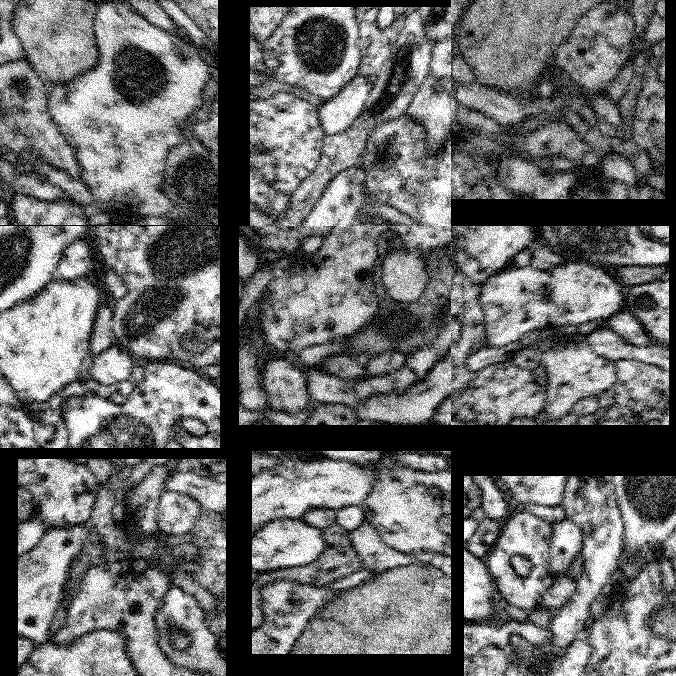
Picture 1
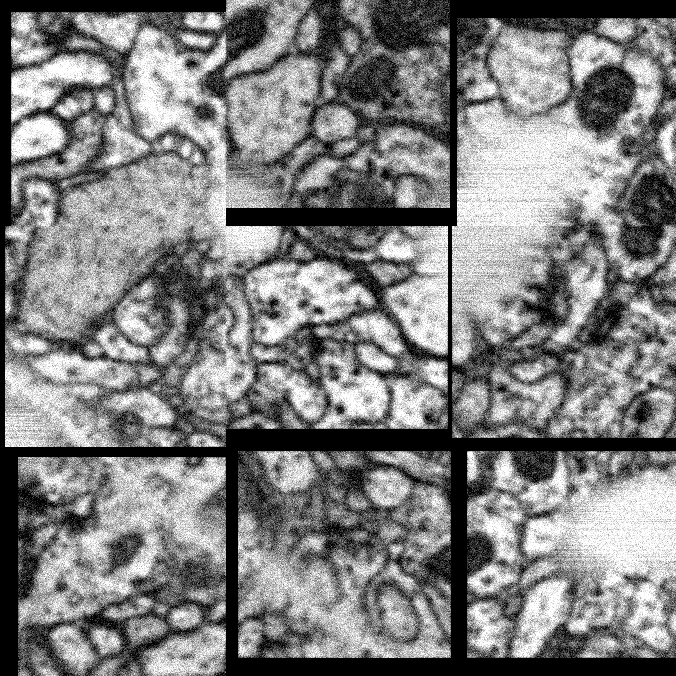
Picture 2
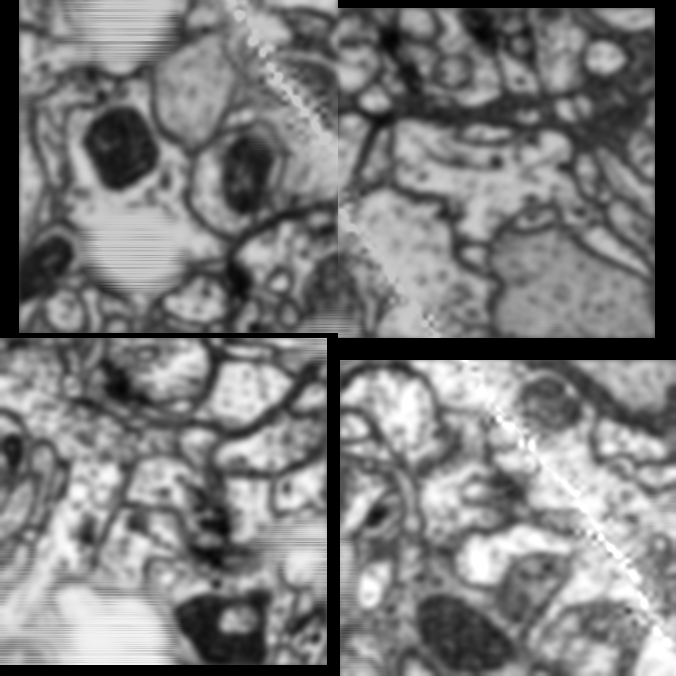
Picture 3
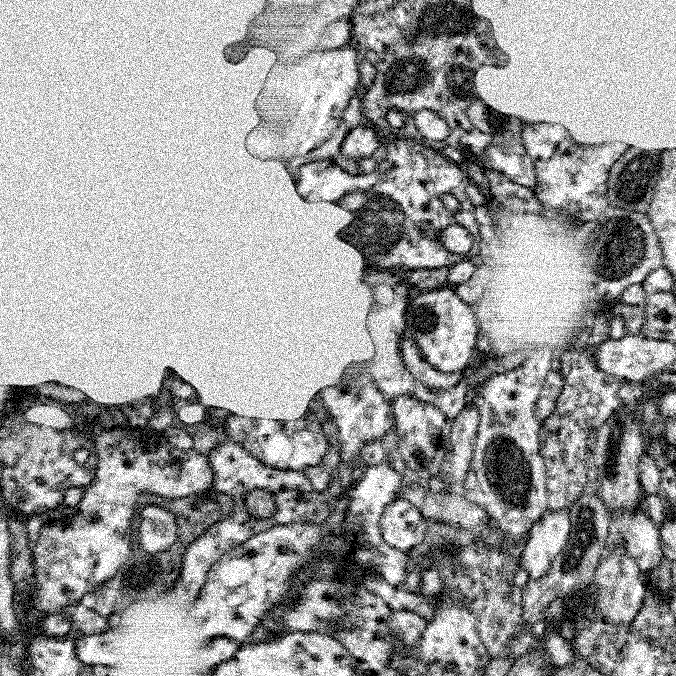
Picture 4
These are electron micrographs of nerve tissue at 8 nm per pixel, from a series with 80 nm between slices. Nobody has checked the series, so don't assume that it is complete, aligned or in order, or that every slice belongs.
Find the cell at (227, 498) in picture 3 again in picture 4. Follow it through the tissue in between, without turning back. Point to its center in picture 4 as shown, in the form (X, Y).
(425, 438)

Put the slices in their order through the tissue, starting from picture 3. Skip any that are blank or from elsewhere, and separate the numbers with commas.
3, 2, 1, 4

